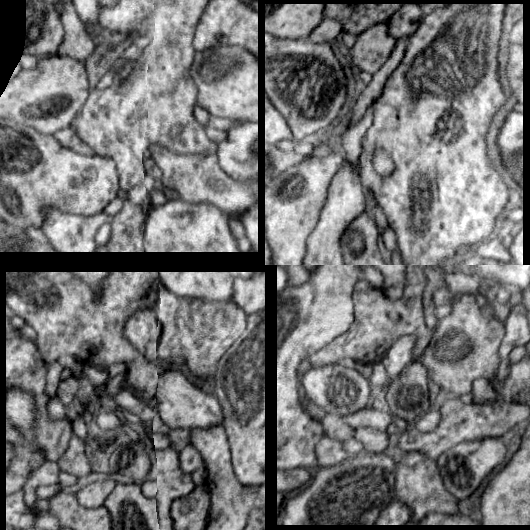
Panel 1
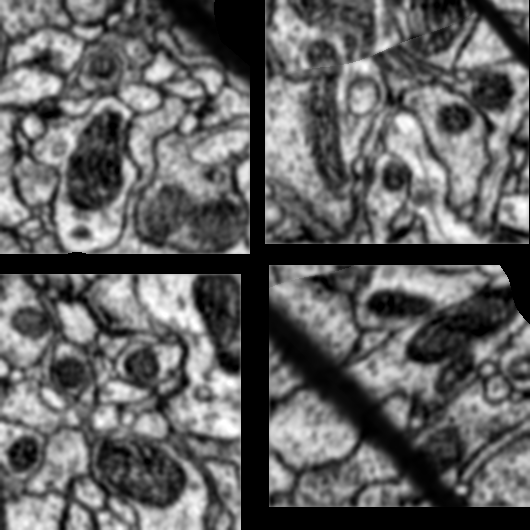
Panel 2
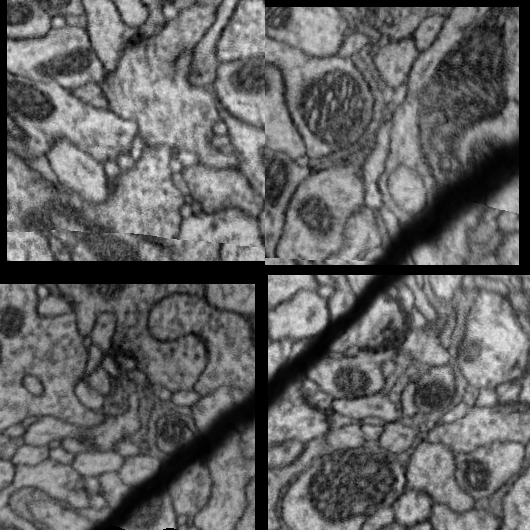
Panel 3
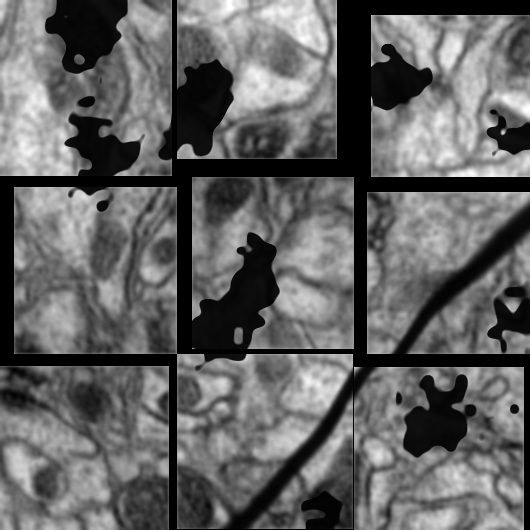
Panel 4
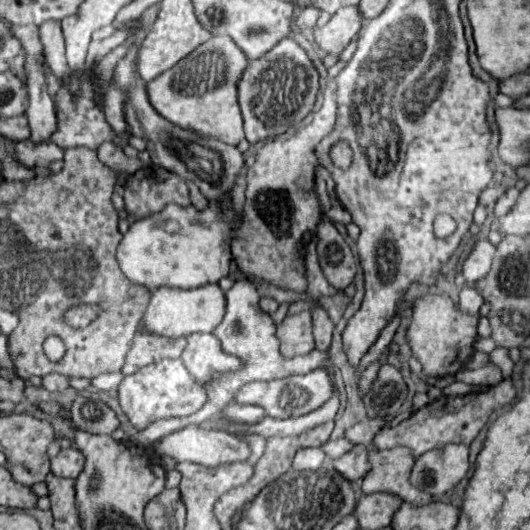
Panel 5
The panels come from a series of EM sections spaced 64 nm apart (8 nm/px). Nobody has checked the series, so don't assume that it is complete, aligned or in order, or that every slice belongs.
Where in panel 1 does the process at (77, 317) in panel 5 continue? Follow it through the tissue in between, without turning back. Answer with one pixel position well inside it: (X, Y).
(183, 319)

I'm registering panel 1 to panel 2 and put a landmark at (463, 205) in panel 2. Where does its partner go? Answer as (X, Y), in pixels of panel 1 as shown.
(314, 271)

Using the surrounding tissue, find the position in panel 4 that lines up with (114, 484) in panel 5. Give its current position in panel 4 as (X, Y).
(332, 458)

